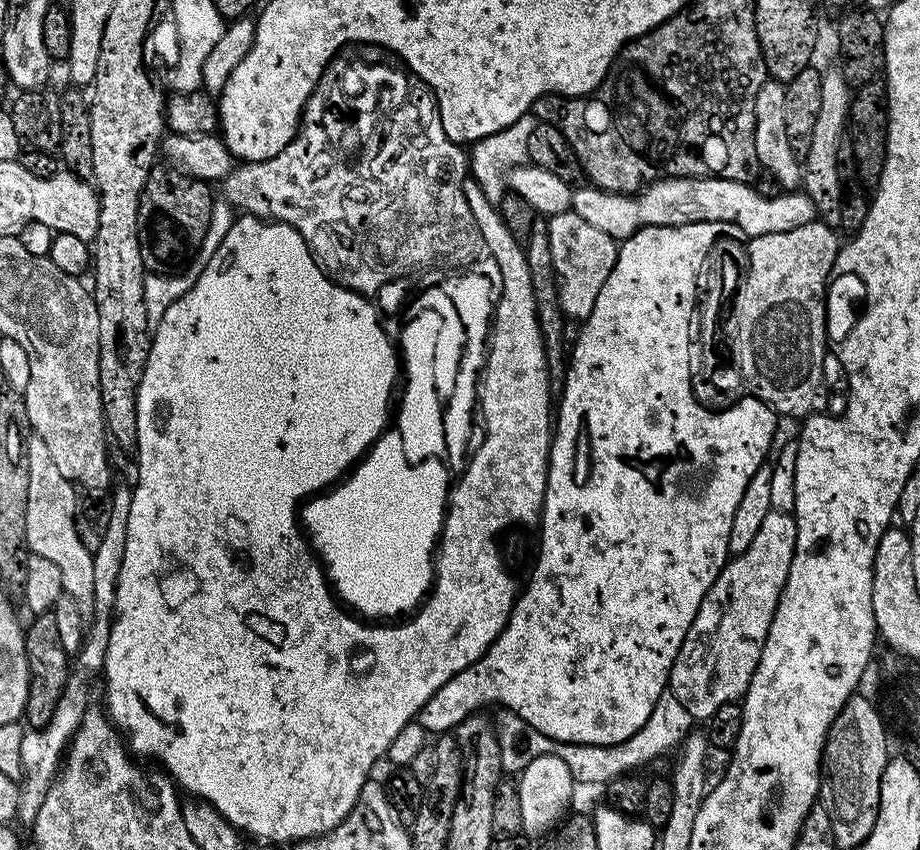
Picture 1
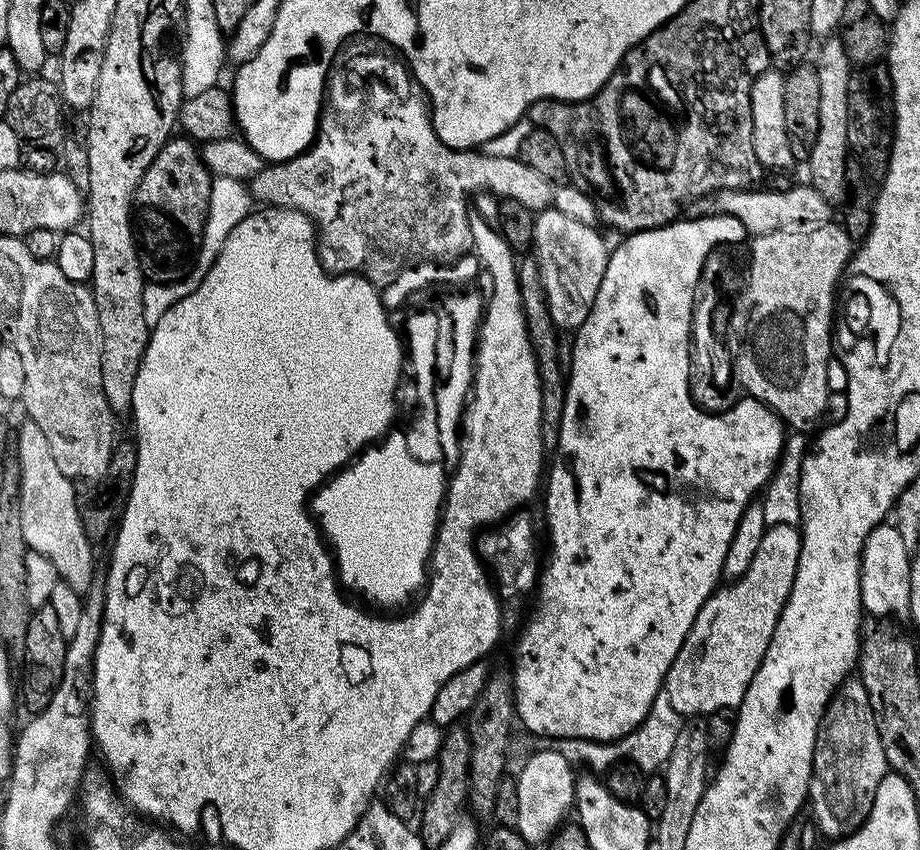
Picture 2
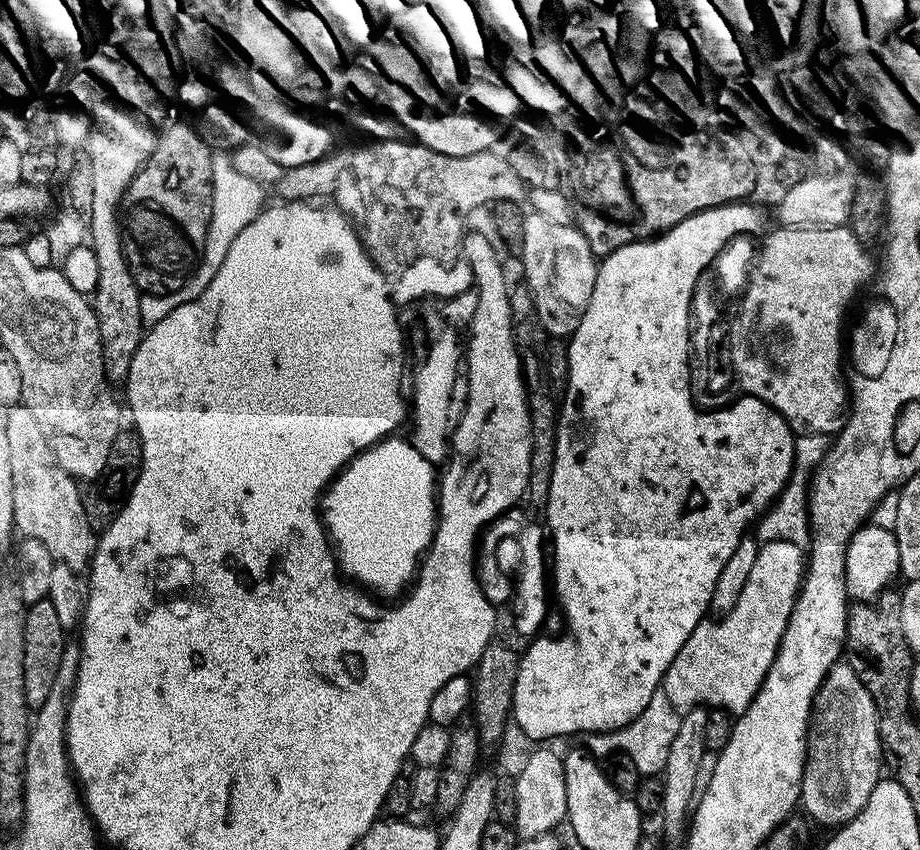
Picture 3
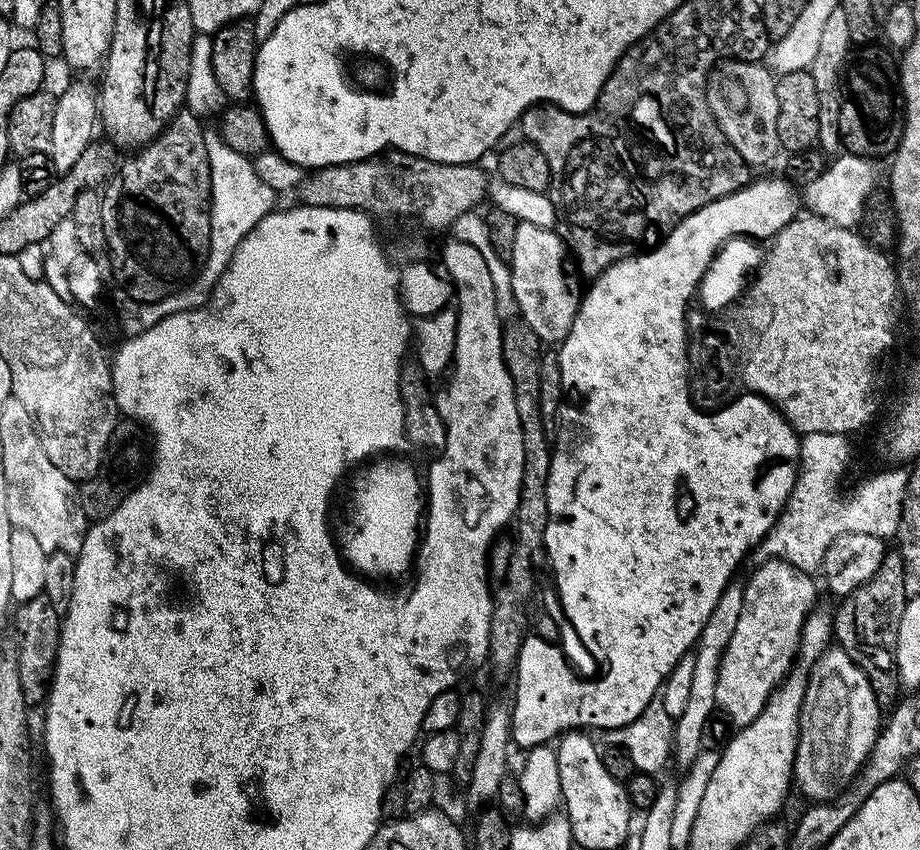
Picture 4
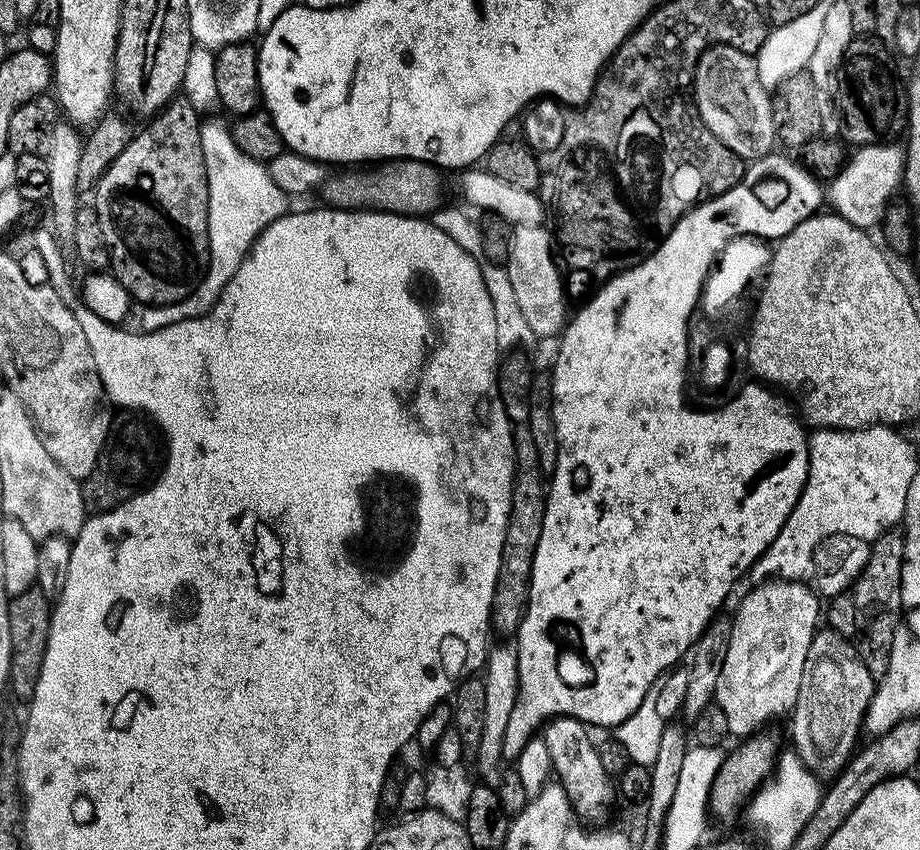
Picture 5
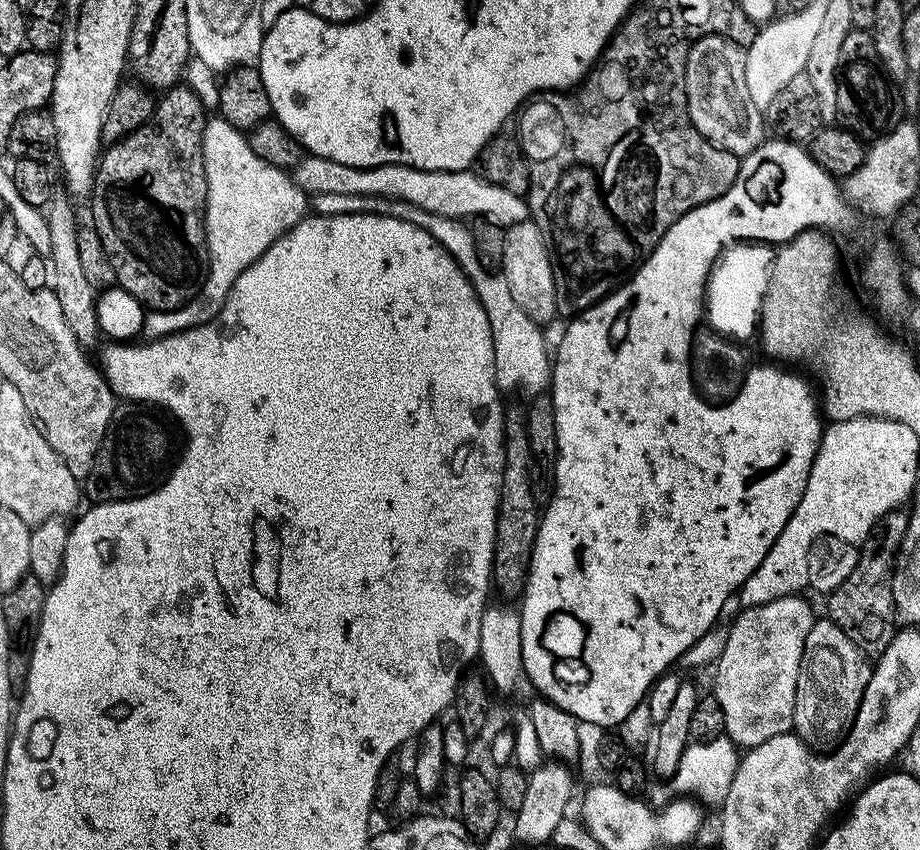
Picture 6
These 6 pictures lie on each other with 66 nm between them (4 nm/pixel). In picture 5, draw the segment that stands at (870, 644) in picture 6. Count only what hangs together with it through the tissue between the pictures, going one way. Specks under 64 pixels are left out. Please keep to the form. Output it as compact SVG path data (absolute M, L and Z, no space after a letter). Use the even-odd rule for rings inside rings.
M889 530L883 532L877 540L871 541L869 550L869 561L861 574L844 592L831 597L829 606L826 608L826 620L829 620L831 631L842 634L842 638L850 640L856 652L860 655L860 661L870 670L873 678L879 678L888 672L888 659L894 642L896 627L902 619L902 562L904 561L904 534L900 530Z

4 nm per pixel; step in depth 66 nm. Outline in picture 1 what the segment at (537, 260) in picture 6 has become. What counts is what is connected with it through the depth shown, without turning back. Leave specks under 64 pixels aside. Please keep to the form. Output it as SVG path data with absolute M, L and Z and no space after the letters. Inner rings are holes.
M571 210L549 215L547 222L560 309L567 319L583 322L594 310L594 302L598 302L598 294L606 278L610 278L610 270L614 270L618 242L603 230L590 226L586 218L578 218L578 214Z

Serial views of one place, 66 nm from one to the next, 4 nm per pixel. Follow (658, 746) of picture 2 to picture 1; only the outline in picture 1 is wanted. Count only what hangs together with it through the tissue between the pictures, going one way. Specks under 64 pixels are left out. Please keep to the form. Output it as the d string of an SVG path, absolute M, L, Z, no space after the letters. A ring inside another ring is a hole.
M667 688L659 696L654 710L651 711L650 718L646 720L646 725L642 726L642 730L638 730L637 734L632 734L626 742L611 744L606 747L600 747L597 744L562 744L558 742L553 745L552 750L553 753L566 762L566 766L570 769L571 777L577 785L600 784L602 786L615 776L625 775L631 770L638 770L640 769L638 767L660 757L662 754L668 751L671 753L693 729L693 726L694 721L689 711L678 702L678 698L674 697L671 689Z

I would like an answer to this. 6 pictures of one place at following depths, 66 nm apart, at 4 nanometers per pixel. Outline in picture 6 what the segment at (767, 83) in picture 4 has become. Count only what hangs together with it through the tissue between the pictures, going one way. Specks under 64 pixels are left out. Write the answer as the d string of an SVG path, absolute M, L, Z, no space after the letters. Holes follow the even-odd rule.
M703 36L688 52L684 75L688 113L698 134L710 144L746 157L766 139L766 116L746 86L746 52L727 36Z

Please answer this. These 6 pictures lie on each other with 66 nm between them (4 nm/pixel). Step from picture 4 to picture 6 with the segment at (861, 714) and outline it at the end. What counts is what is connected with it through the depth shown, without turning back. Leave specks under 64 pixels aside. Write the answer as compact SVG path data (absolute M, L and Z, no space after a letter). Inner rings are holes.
M817 619L810 634L806 634L806 646L798 670L792 719L795 735L813 750L828 750L839 744L856 720L872 670L869 657L856 641L851 640L833 620Z

